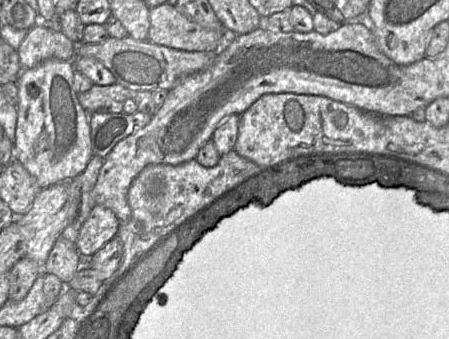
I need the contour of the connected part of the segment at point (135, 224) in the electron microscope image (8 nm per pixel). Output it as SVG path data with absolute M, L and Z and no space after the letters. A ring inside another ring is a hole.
M231 150L221 155L213 167L204 167L192 159L179 165L147 165L132 181L128 190L131 218L122 222L117 236L123 243L123 258L111 275L112 283L118 279L162 235L177 226L185 218L262 169L251 160Z

